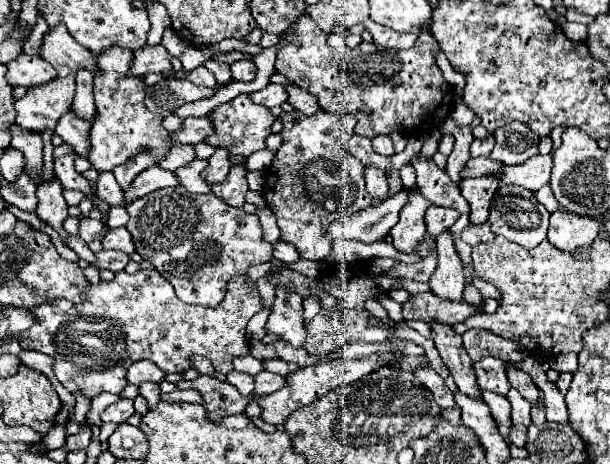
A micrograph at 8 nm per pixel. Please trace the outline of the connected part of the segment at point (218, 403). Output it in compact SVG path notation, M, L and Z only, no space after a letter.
M199 375L195 381L179 381L177 389L199 391L209 419L215 423L219 423L221 417L245 413L245 405L253 401L253 397L243 397L233 385L221 383L209 375Z

